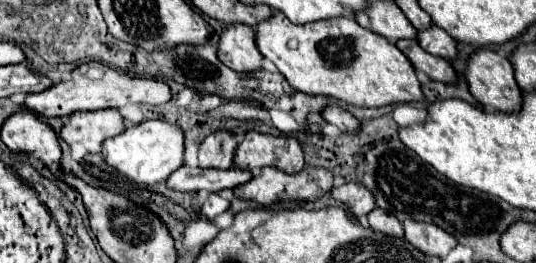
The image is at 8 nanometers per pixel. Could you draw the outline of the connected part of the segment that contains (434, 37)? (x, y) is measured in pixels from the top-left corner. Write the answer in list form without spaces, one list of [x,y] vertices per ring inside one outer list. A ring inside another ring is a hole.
[[[437,25],[417,31],[417,41],[431,55],[437,55],[443,59],[453,59],[457,55],[457,41]]]

